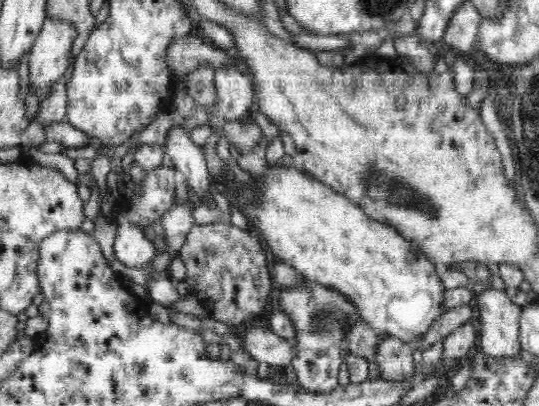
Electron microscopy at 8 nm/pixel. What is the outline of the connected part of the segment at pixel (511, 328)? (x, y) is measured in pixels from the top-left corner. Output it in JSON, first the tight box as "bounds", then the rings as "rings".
{"bounds":[473,289,521,358],"rings":[[[489,289],[483,290],[473,298],[473,307],[475,312],[475,321],[480,322],[481,348],[489,356],[516,357],[519,358],[520,345],[520,326],[519,316],[521,316],[521,307],[513,303],[505,290]]]}

